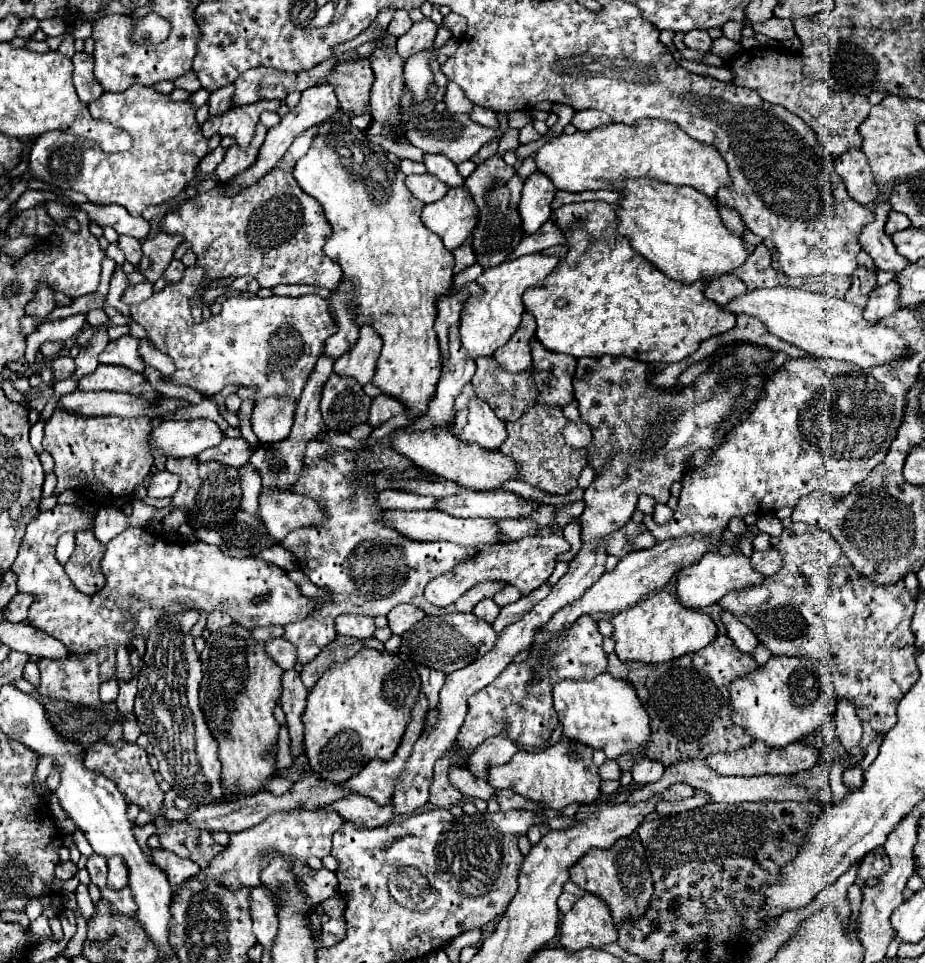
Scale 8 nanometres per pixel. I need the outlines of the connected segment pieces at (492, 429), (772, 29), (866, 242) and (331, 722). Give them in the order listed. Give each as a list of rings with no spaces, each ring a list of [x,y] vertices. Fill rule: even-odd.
[[[472,397],[468,403],[468,421],[458,437],[462,441],[474,441],[482,449],[496,451],[506,439],[506,429],[486,401],[480,401],[480,397]]]
[[[772,17],[764,23],[752,23],[752,29],[756,33],[766,35],[768,39],[774,39],[774,41],[786,41],[786,39],[792,39],[796,35],[794,27],[792,27],[792,21],[776,19],[776,17]]]
[[[878,203],[874,213],[876,213],[876,219],[862,229],[860,245],[874,259],[874,263],[880,271],[894,271],[894,275],[898,277],[904,271],[904,267],[908,265],[908,261],[896,253],[892,239],[884,233],[884,225],[886,225],[886,219],[888,219],[888,213],[890,213],[890,205]]]
[[[360,649],[344,663],[332,663],[308,693],[304,721],[304,749],[310,767],[328,781],[344,783],[368,761],[394,757],[410,711],[420,691],[420,675],[412,661],[400,655]]]

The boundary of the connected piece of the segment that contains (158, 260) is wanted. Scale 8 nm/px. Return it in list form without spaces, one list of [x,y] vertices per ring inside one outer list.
[[[158,233],[154,237],[148,237],[142,243],[142,251],[144,255],[148,255],[148,259],[152,261],[152,267],[148,271],[144,271],[144,275],[148,277],[150,283],[158,281],[162,277],[162,271],[168,267],[168,263],[174,257],[176,247],[182,243],[180,237],[170,237],[166,233]]]

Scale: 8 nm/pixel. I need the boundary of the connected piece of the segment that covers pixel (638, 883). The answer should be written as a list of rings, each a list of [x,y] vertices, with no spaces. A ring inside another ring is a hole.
[[[618,839],[610,849],[588,849],[580,861],[570,867],[570,879],[588,893],[604,897],[612,911],[614,923],[622,923],[628,917],[640,917],[648,909],[652,897],[652,877],[646,865],[644,847],[638,839]]]

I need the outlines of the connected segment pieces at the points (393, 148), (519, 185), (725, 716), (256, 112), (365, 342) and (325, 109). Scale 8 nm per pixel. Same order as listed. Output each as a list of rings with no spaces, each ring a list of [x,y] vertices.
[[[366,134],[369,141],[372,143],[376,143],[386,149],[386,151],[390,151],[397,155],[400,159],[410,159],[417,162],[423,162],[424,153],[421,149],[414,147],[409,142],[403,143],[395,143],[390,141],[387,137],[383,137],[382,134],[378,135],[369,135]]]
[[[515,174],[511,179],[507,182],[507,186],[511,191],[511,207],[517,207],[520,199],[521,199],[521,192],[523,188],[524,181],[522,178]]]
[[[718,635],[708,647],[660,665],[640,665],[640,661],[620,661],[614,653],[608,655],[608,673],[632,683],[650,715],[652,733],[642,753],[662,765],[704,759],[710,753],[736,751],[752,743],[752,737],[730,721],[730,683],[754,669],[758,665],[752,655],[738,651],[728,635]]]
[[[256,101],[252,105],[230,107],[230,111],[224,115],[208,117],[208,121],[202,125],[202,133],[204,133],[204,137],[230,135],[236,139],[236,145],[240,149],[246,149],[252,143],[260,113],[262,111],[278,111],[280,105],[282,105],[280,101]]]
[[[362,325],[356,345],[336,359],[334,373],[354,377],[358,383],[366,385],[376,373],[376,361],[380,357],[380,351],[382,337],[370,325]]]
[[[316,85],[316,87],[310,87],[310,89],[306,89],[304,93],[302,93],[302,99],[298,101],[298,105],[294,107],[294,109],[290,109],[290,113],[276,125],[276,127],[272,127],[270,131],[268,131],[268,135],[266,135],[266,141],[264,141],[264,145],[260,147],[260,155],[258,155],[258,161],[250,167],[250,169],[246,169],[244,173],[240,173],[238,177],[234,177],[228,185],[230,185],[230,191],[228,193],[236,193],[240,187],[248,187],[248,185],[252,185],[254,181],[258,181],[268,169],[272,169],[274,165],[276,165],[276,161],[286,153],[286,149],[292,145],[292,141],[296,139],[296,135],[300,135],[300,133],[304,133],[306,129],[310,129],[310,127],[314,127],[316,123],[322,123],[324,119],[328,119],[328,117],[332,117],[334,115],[334,111],[338,109],[338,99],[336,99],[336,93],[334,93],[334,87],[332,85]]]

